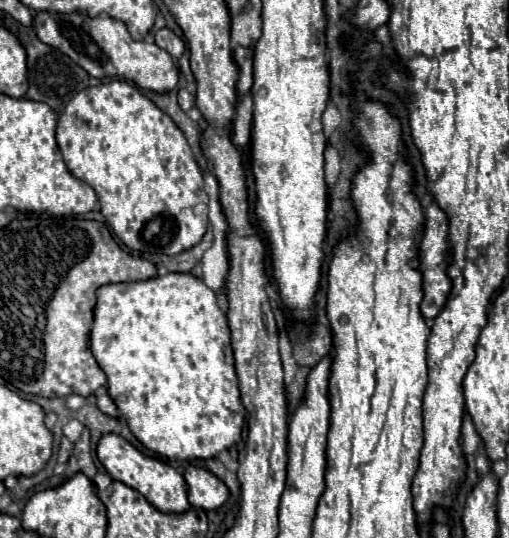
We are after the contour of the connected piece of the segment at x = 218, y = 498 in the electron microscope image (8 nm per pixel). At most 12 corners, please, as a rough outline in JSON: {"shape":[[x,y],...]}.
{"shape":[[189,465],[185,481],[191,507],[217,511],[229,499],[225,483]]}

